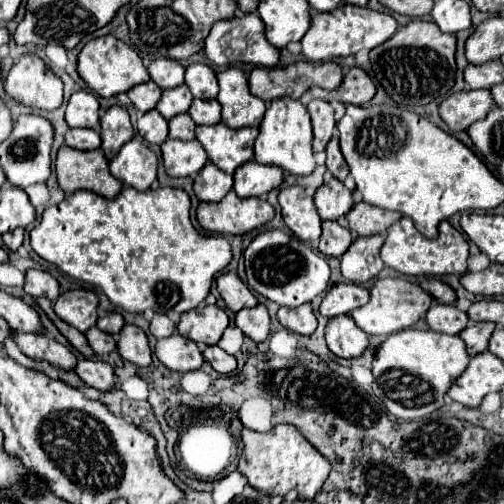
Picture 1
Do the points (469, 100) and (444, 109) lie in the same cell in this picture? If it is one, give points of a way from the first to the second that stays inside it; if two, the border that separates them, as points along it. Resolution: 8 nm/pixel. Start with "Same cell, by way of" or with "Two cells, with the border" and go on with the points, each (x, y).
Same cell, by way of (455, 105)

